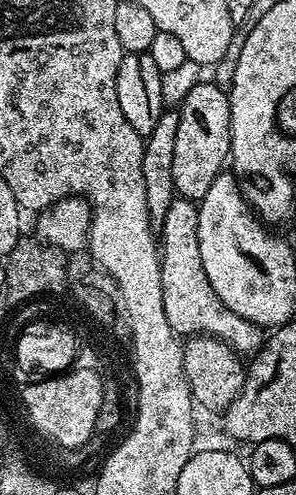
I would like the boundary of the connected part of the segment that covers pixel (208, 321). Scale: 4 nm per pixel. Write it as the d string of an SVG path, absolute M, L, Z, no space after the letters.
M180 196L174 197L163 224L159 227L159 253L161 255L161 283L163 284L163 312L167 312L167 324L178 336L204 336L218 338L241 356L252 356L263 345L262 327L243 320L231 312L215 296L207 272L203 272L203 260L199 260L199 212L198 203Z

